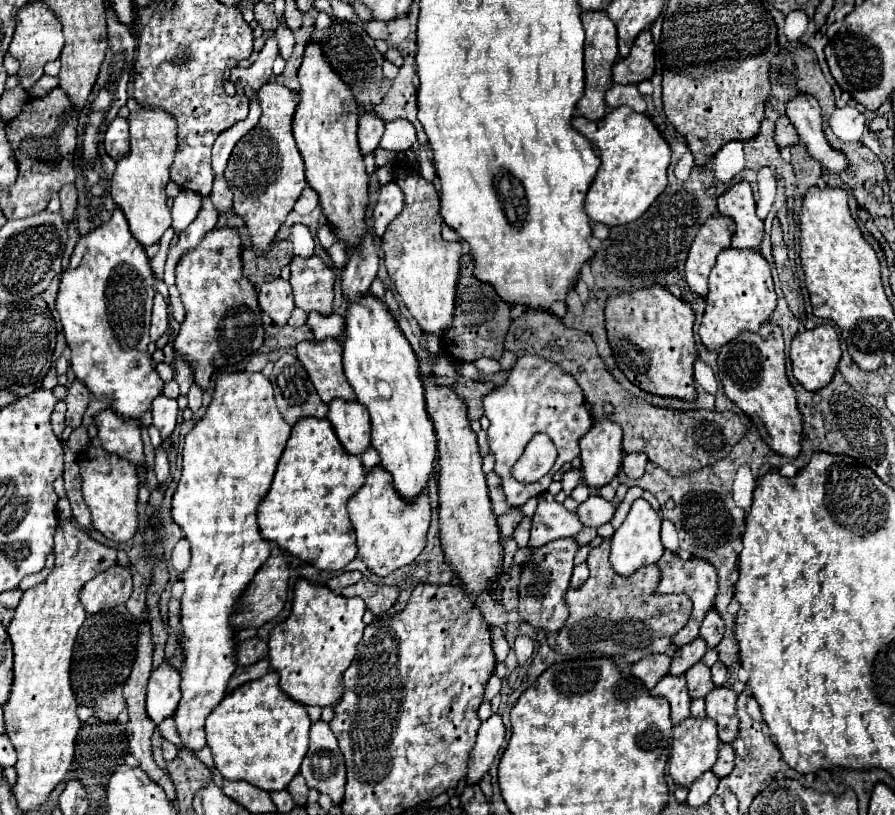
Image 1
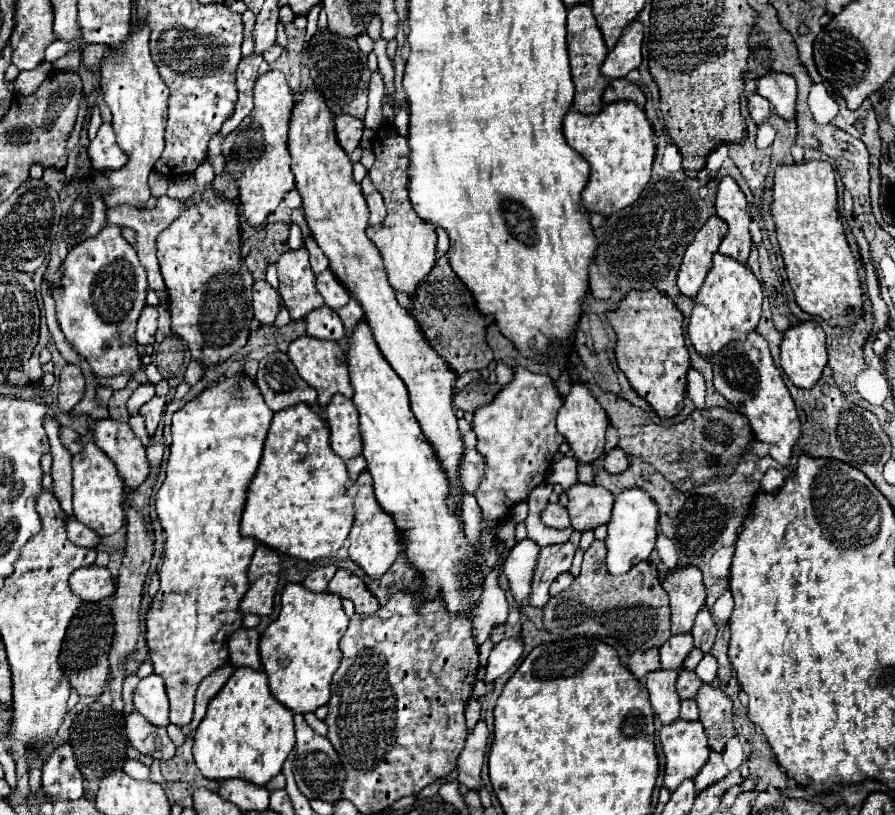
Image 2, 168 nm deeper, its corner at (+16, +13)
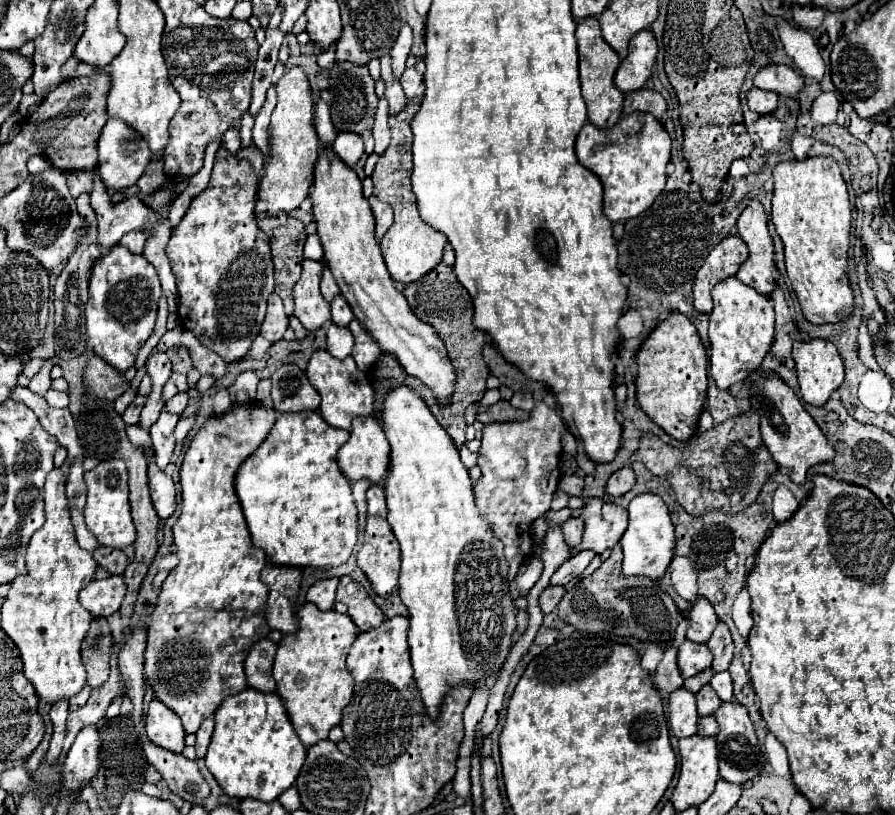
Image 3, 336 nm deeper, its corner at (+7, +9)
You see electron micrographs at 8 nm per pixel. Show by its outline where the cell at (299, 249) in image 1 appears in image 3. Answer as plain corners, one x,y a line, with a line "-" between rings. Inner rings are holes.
309,235
309,237
307,237
305,257
307,257
307,259
313,259
313,261
323,261
323,249
321,249
319,235

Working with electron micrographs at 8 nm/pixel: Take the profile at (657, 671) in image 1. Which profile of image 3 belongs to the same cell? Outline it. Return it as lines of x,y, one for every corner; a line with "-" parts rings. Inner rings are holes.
671,647
663,653
663,659
655,671
655,677
653,677
653,683
659,691
677,691
677,687
683,685
683,677
681,677
681,671
677,667
677,649

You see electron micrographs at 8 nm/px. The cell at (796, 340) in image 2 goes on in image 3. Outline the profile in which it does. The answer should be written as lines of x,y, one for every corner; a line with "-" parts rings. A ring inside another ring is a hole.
813,339
793,345
793,361
801,395
807,403
821,407
841,387
845,367
831,341

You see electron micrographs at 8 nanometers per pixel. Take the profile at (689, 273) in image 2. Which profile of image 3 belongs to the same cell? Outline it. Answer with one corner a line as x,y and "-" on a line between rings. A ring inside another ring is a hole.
729,235
727,239
723,239
705,259
703,267
699,269
695,283
693,283
693,297
695,297
695,309
699,313
709,313
713,311
713,297
711,291
713,287
721,281
721,279
729,279
735,277
735,273
739,271
741,263
745,263
745,257
749,257
747,253
747,245
743,243
741,237
737,235

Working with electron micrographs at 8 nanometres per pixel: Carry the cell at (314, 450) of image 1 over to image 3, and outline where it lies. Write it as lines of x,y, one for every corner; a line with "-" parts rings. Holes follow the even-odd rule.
317,411
281,413
273,429
235,473
235,493
241,501
247,527
255,547
267,551
271,563
279,567
327,567
341,565
353,553
357,543
357,507
351,497
351,485
337,465
337,451
349,439
345,429
327,425

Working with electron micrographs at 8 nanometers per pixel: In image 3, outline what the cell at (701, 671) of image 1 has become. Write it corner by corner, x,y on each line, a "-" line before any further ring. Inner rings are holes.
705,685
699,693
697,693
697,709
699,715
713,715
717,711
717,707
721,707
721,699
717,697
717,693
711,689
711,685

